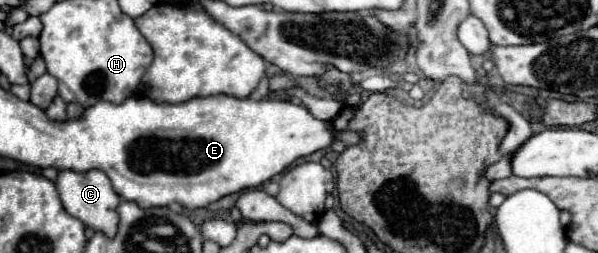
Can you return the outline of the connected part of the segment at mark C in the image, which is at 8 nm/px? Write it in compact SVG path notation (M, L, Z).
M59 172L57 174L57 190L63 202L63 208L79 218L83 224L87 224L87 228L95 230L95 232L105 232L107 236L115 236L117 232L117 206L119 206L119 196L115 194L115 190L111 188L111 182L107 180L105 172Z

